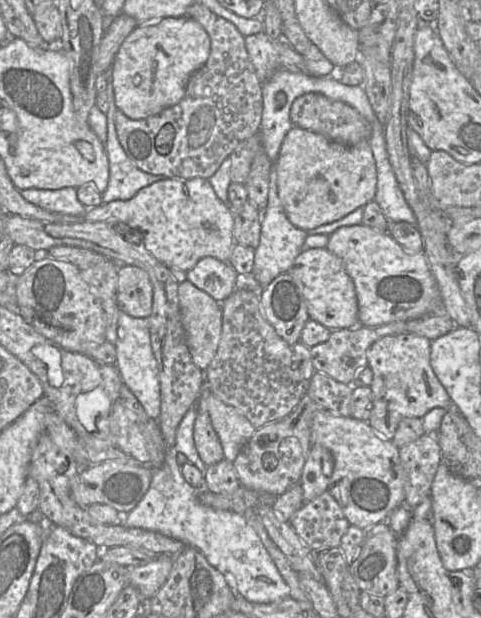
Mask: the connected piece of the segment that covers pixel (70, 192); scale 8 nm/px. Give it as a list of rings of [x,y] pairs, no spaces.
[[[65,187],[57,190],[29,188],[20,190],[20,194],[26,201],[51,212],[79,216],[83,215],[87,210],[79,201],[77,188],[74,187]]]

